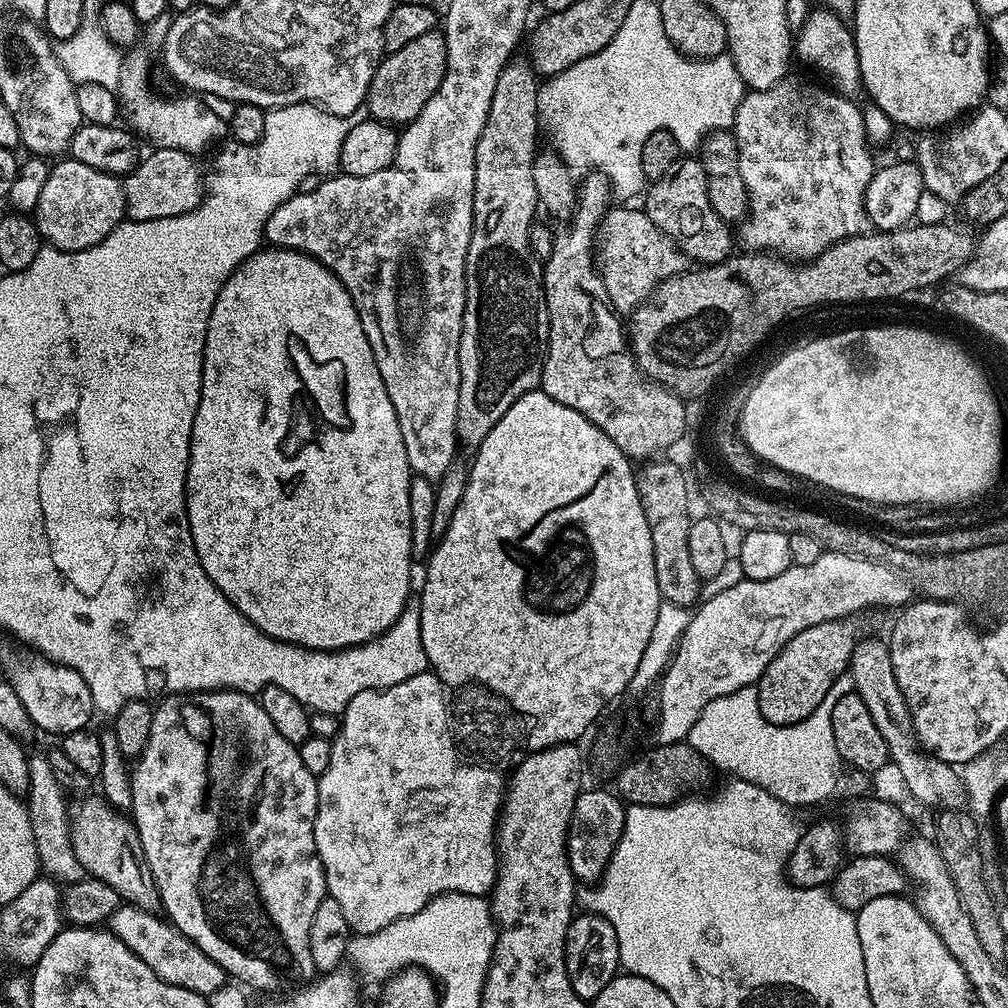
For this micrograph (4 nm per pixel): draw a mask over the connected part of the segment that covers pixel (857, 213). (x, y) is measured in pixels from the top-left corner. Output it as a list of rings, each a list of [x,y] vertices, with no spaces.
[[[792,79],[780,80],[761,92],[749,91],[738,106],[734,135],[738,142],[742,182],[748,195],[748,214],[739,225],[738,240],[752,252],[783,254],[807,262],[838,242],[869,231],[864,199],[874,166],[861,105],[831,87],[800,85]]]

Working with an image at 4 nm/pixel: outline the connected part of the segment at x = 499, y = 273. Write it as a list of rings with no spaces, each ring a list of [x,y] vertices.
[[[509,59],[507,66],[498,74],[498,86],[494,86],[494,98],[490,102],[490,110],[486,114],[486,126],[482,126],[482,134],[476,147],[476,169],[474,170],[474,206],[472,207],[472,233],[470,246],[466,250],[464,263],[464,317],[462,318],[462,334],[458,342],[458,370],[460,385],[458,386],[458,418],[456,419],[456,439],[461,449],[475,450],[482,446],[486,434],[498,426],[498,418],[522,398],[522,394],[535,392],[540,388],[540,375],[544,369],[544,349],[548,346],[548,307],[544,297],[544,269],[541,261],[533,256],[528,232],[537,219],[538,201],[534,190],[534,166],[538,145],[536,135],[541,135],[540,111],[538,110],[538,73],[527,59]]]

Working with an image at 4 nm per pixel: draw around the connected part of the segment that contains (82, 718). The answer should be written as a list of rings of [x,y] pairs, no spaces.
[[[20,650],[24,652],[8,652],[4,656],[3,675],[8,677],[10,686],[14,686],[14,694],[22,698],[22,706],[26,706],[26,714],[30,714],[33,725],[37,729],[56,738],[62,738],[74,730],[82,730],[91,725],[94,709],[92,706],[92,688],[82,682],[82,674],[78,674],[72,668],[67,668],[65,664],[55,664],[53,660],[47,660],[31,650]]]

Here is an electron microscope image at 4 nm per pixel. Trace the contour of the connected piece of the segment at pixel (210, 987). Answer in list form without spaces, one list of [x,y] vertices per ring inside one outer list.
[[[121,903],[118,910],[114,910],[110,921],[110,931],[116,935],[158,978],[170,982],[174,986],[182,986],[186,990],[194,990],[199,996],[215,997],[216,992],[226,982],[226,974],[218,962],[214,962],[190,938],[186,938],[163,915],[155,912],[147,912],[141,908],[135,908],[133,904]]]

